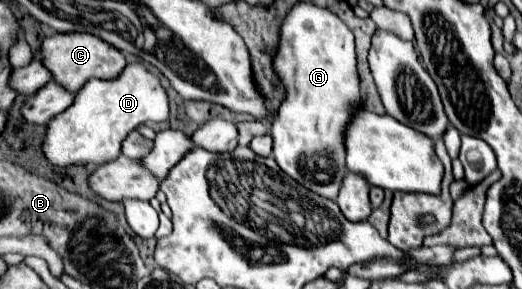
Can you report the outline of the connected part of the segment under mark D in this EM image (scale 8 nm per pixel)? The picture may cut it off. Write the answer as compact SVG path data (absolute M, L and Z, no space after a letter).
M133 62L113 80L91 78L75 94L75 102L49 122L43 152L53 166L105 164L121 154L121 142L133 128L145 122L163 122L167 118L169 98L161 80L151 74L145 64Z

